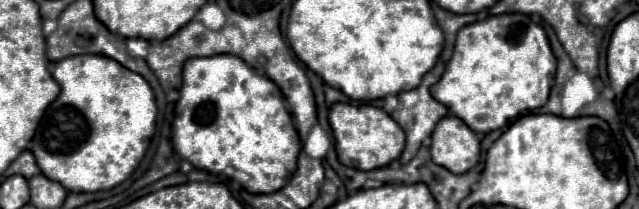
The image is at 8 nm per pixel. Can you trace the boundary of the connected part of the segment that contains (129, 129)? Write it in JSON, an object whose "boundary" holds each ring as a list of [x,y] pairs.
{"boundary":[[[79,54],[59,60],[55,64],[53,78],[59,82],[61,94],[45,110],[31,140],[31,152],[37,166],[47,178],[65,186],[67,192],[99,192],[115,188],[139,166],[155,132],[157,104],[151,86],[141,74],[127,70],[113,58],[97,54]]]}

